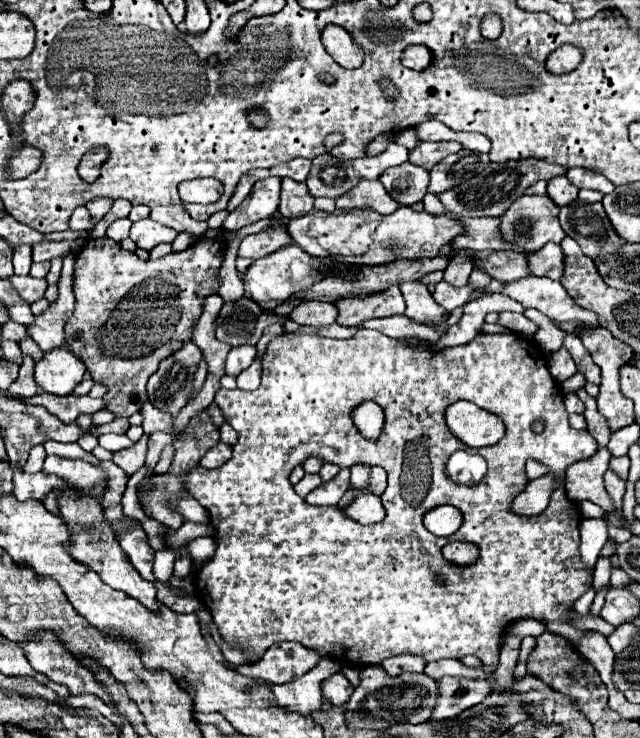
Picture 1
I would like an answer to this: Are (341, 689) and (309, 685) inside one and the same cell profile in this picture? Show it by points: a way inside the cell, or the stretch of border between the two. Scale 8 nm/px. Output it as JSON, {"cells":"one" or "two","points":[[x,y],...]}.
{"cells":"two","points":[[324,700],[322,698],[321,693],[321,683],[325,679],[327,679],[327,677],[330,677],[331,675],[338,673],[340,670]]}

